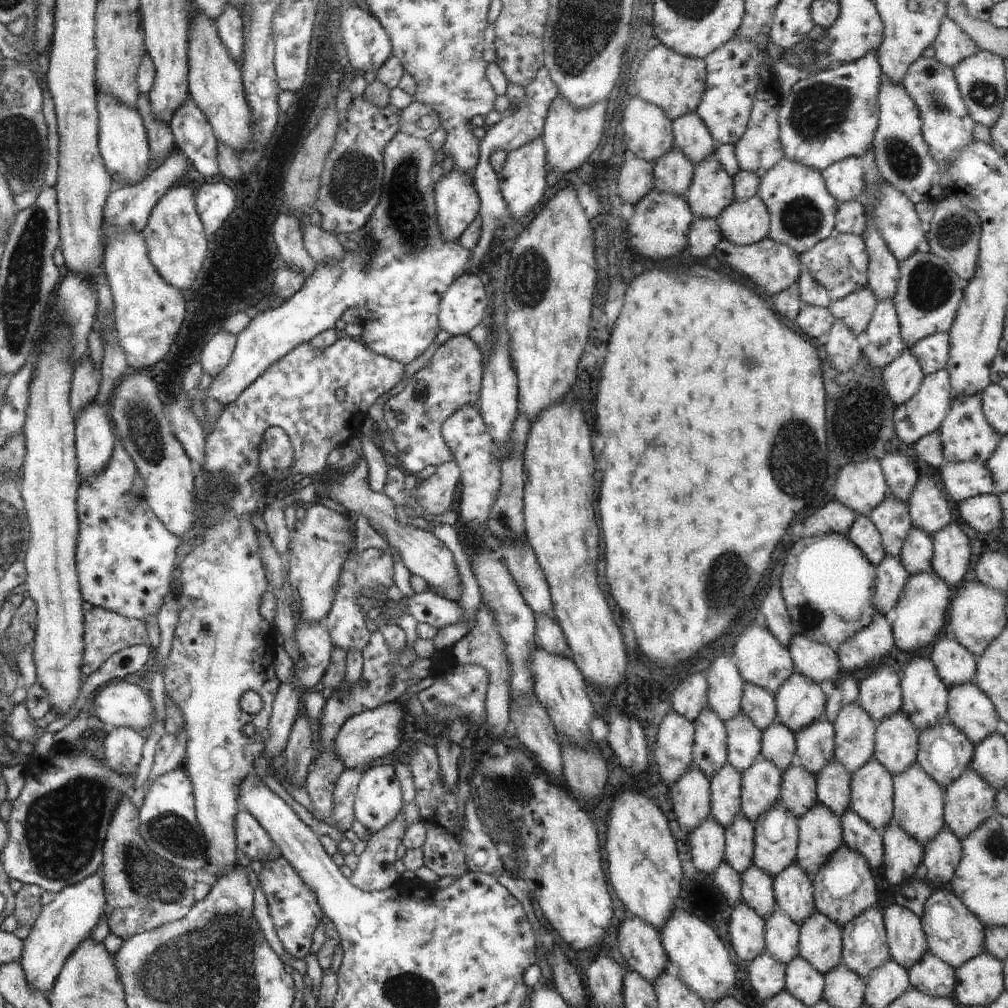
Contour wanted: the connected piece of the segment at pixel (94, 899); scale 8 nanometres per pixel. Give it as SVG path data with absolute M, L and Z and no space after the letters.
M100 872L89 876L85 881L63 888L52 902L41 908L28 938L25 938L19 963L26 982L33 991L50 992L66 959L73 950L90 937L98 919L104 913L105 892Z

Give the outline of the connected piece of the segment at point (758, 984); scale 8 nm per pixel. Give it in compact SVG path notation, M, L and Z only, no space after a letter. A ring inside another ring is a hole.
M766 950L749 964L748 976L762 1000L770 1000L785 989L785 966Z

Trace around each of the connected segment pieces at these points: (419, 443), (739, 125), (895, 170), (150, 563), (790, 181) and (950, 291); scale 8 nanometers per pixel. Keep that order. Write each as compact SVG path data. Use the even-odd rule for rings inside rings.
M454 335L439 345L425 367L411 376L400 387L400 393L390 397L383 413L392 432L394 446L402 453L400 468L408 474L424 476L431 469L448 461L454 461L441 433L444 421L458 409L480 407L481 378L483 377L483 352L480 344L468 335ZM402 412L400 422L392 422L393 416Z
M732 37L704 59L707 75L705 91L695 112L702 119L716 145L733 145L746 132L752 103L763 84L758 71L768 62L766 51L758 51L754 43Z
M882 72L877 99L879 121L873 136L872 150L877 170L883 180L906 195L915 205L926 201L932 201L935 205L944 198L955 195L950 186L943 188L942 193L936 198L929 194L932 186L941 184L941 172L931 155L929 144L924 140L919 110L906 94L905 88L892 82Z
M117 442L101 471L83 479L79 478L76 495L79 531L75 559L84 601L90 602L93 607L144 621L146 616L158 614L164 596L172 591L171 578L176 567L176 547L179 545L179 538L152 512L144 497L131 491L138 476L134 461L130 460L126 450Z
M784 156L761 176L757 195L769 212L769 237L777 243L789 246L799 255L835 233L839 204L828 192L820 171Z
M932 251L927 253L914 252L907 259L899 262L899 279L896 294L893 296L893 305L899 320L901 339L906 348L914 346L919 340L936 333L948 333L956 318L959 304L964 296L964 288L968 286L960 279L954 269L942 257Z

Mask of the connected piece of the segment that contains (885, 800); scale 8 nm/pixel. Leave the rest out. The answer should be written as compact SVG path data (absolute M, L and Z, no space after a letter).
M876 759L851 776L850 808L878 831L893 821L893 776Z

